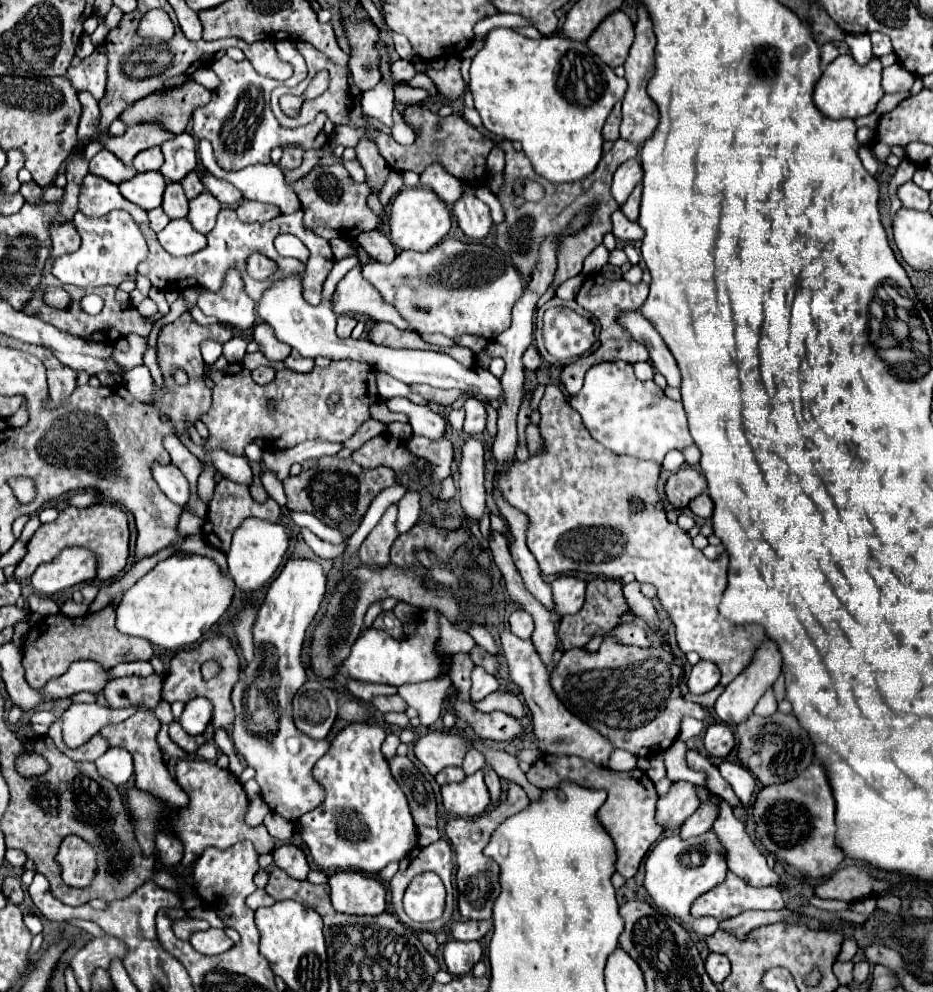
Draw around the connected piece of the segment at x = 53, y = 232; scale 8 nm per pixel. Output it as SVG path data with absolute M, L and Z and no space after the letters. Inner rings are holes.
M54 221L48 225L50 241L52 241L52 257L60 257L66 253L74 253L80 249L80 235L72 221Z

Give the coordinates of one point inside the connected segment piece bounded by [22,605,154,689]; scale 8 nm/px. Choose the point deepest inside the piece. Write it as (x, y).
(54, 642)

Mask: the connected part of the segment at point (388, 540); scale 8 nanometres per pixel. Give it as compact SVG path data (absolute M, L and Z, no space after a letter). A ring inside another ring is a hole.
M396 505L388 507L386 513L382 515L380 523L372 529L372 533L360 545L358 557L364 565L368 565L368 567L388 565L390 547L392 547L394 539L400 535L396 529L396 515L398 515L398 507Z

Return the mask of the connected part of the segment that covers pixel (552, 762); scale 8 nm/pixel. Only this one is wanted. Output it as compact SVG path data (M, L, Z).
M542 755L532 765L532 769L526 773L526 777L532 785L542 787L542 789L556 789L556 787L560 787L560 783L570 781L580 787L588 787L594 791L602 789L608 793L604 805L596 813L596 819L606 829L606 833L612 837L614 847L616 847L616 871L626 879L634 877L634 873L640 867L642 857L646 855L650 845L662 835L662 827L656 825L656 821L654 821L654 809L656 809L658 795L654 791L654 783L640 769L632 769L628 773L618 773L618 771L612 771L606 767L596 767L594 763L588 763L580 757Z

